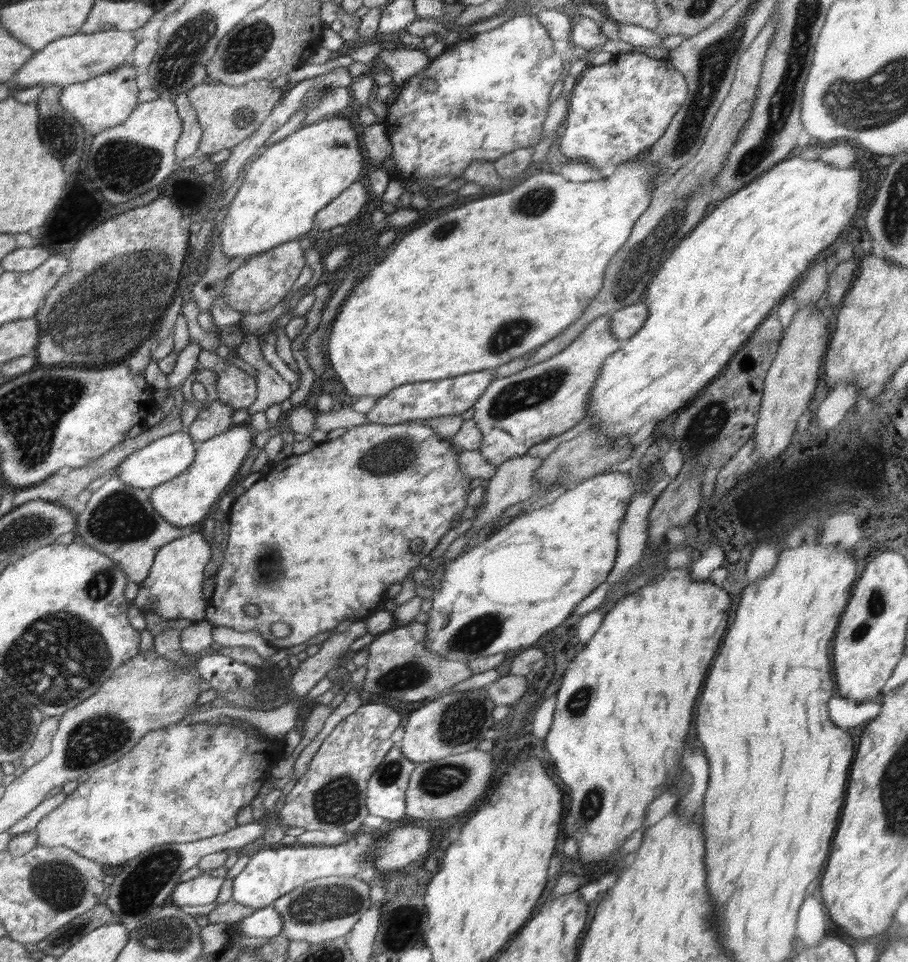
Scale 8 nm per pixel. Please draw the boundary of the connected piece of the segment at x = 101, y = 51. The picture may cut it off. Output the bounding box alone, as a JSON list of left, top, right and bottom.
[16,29,137,90]

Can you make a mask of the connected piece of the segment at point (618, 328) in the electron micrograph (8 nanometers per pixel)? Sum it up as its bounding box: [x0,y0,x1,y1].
[611,301,649,342]

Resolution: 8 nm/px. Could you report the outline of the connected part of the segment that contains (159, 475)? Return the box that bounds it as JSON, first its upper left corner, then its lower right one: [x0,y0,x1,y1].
[112,431,198,489]

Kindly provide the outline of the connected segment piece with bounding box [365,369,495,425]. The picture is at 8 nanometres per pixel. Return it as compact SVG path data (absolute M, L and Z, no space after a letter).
M495 369L479 370L457 377L435 381L413 382L398 385L388 394L375 402L370 412L366 413L366 423L396 425L416 418L423 420L444 415L460 415L466 412L484 394L488 385L495 379Z

